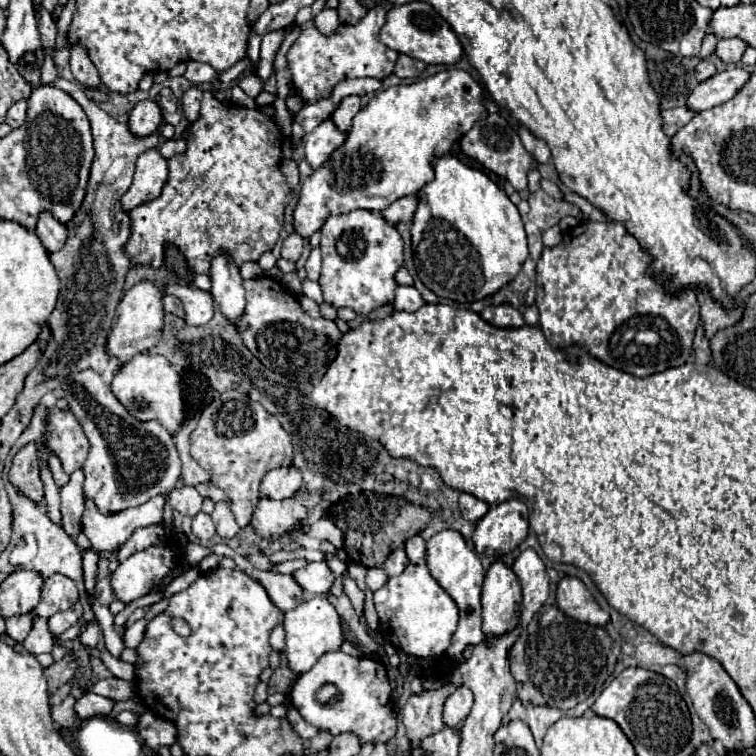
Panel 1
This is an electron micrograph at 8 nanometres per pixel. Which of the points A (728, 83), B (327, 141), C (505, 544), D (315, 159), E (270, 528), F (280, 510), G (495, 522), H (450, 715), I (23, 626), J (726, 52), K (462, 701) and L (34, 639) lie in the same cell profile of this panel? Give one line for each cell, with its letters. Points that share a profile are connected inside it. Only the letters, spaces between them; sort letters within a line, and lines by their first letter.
A
B D
C G
E F
H K
I
J
L

